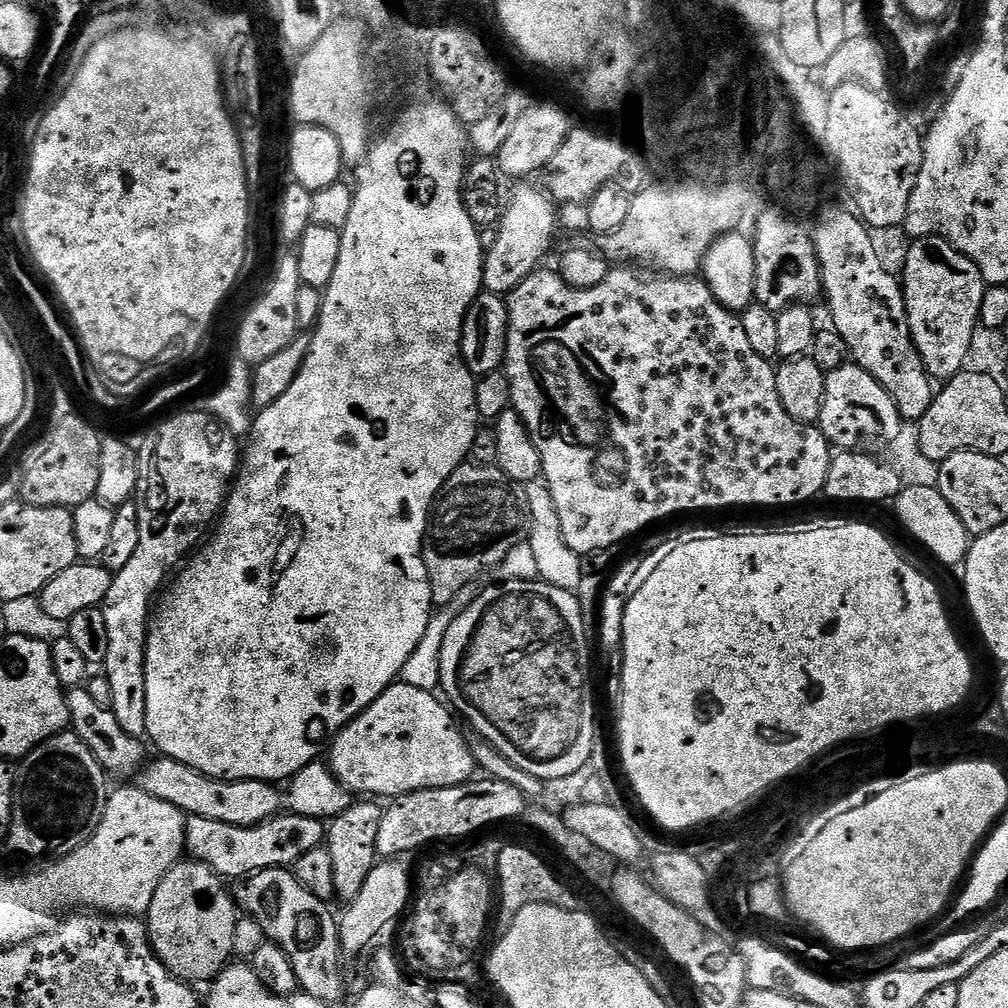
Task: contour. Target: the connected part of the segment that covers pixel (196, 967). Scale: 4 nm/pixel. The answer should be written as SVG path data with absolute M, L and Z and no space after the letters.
M195 858L187 859L181 859L173 864L156 885L156 893L146 913L148 941L152 943L157 958L166 965L169 972L173 972L185 982L197 982L196 980L208 982L229 963L233 955L232 942L238 919L238 905L229 888L227 890L224 886L225 881L209 864Z

